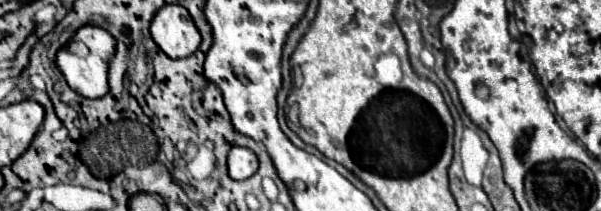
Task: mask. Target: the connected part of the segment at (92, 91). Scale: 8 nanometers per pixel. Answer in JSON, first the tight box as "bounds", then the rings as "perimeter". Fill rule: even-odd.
{"bounds":[56,25,116,99],"perimeter":[[[86,25],[86,27],[80,27],[80,31],[76,31],[68,47],[60,49],[60,55],[56,55],[56,63],[60,63],[60,71],[64,73],[68,85],[74,91],[78,91],[88,99],[98,99],[110,93],[108,71],[110,71],[110,59],[114,55],[116,55],[116,39],[102,27]]]}

